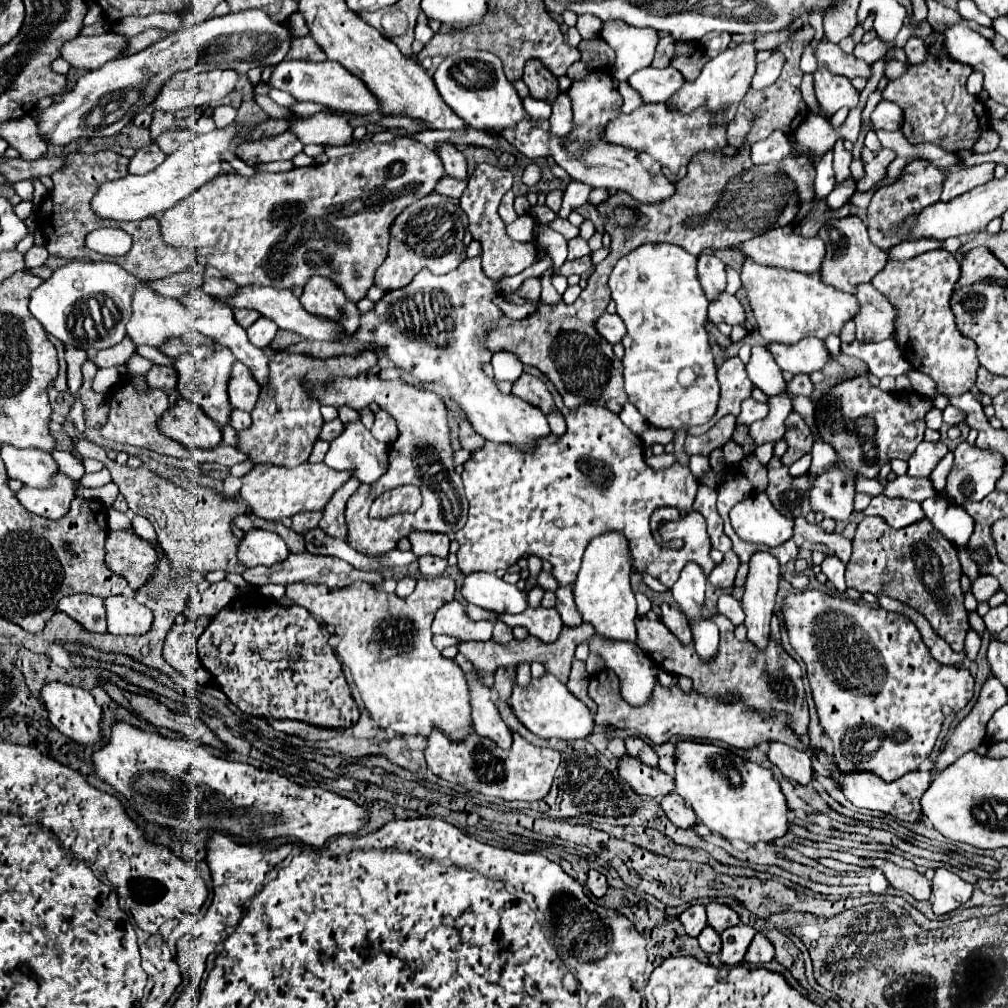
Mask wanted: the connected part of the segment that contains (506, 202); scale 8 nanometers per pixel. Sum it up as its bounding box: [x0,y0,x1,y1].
[499,191,517,225]

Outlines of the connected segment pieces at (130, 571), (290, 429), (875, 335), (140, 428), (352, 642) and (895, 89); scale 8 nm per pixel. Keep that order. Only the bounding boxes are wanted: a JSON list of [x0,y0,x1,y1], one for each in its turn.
[[105,529,157,591],[239,351,377,467],[853,283,897,343],[97,381,189,457],[285,577,473,743],[883,51,989,152]]

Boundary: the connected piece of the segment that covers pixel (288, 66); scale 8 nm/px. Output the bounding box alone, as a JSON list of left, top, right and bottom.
[267,59,379,115]

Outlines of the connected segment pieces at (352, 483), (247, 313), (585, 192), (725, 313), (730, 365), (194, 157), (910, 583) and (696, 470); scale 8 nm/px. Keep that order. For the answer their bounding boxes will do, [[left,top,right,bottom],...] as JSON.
[[319,479,359,539],[233,309,261,329],[559,181,593,219],[709,293,745,325],[687,357,755,435],[91,123,245,221],[845,517,971,651],[689,457,709,477]]

